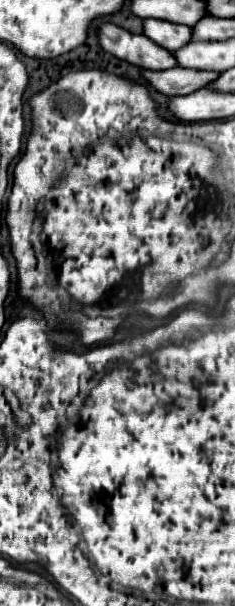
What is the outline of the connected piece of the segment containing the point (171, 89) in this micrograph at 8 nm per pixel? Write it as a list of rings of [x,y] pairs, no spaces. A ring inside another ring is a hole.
[[[173,67],[173,69],[165,69],[165,71],[141,69],[141,75],[153,89],[157,89],[163,95],[187,95],[187,93],[203,89],[219,73],[213,73],[213,71],[185,71],[185,69],[177,71],[177,67]]]

